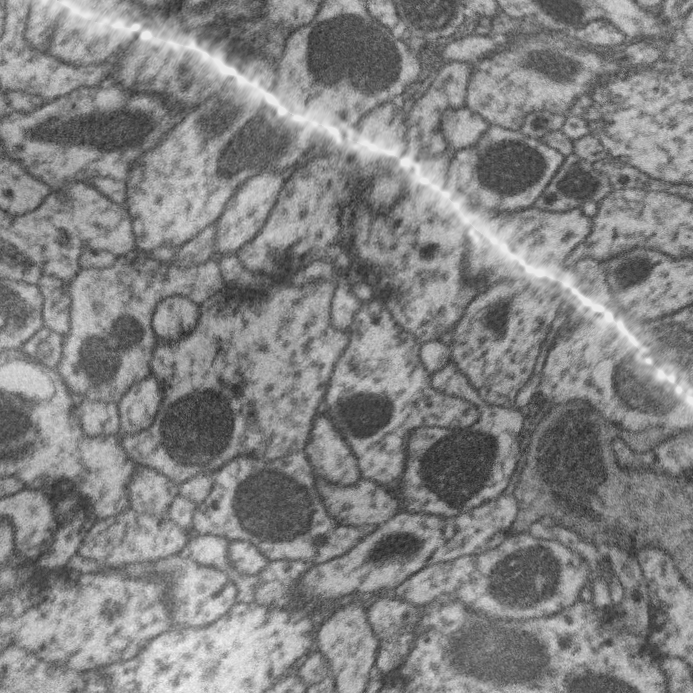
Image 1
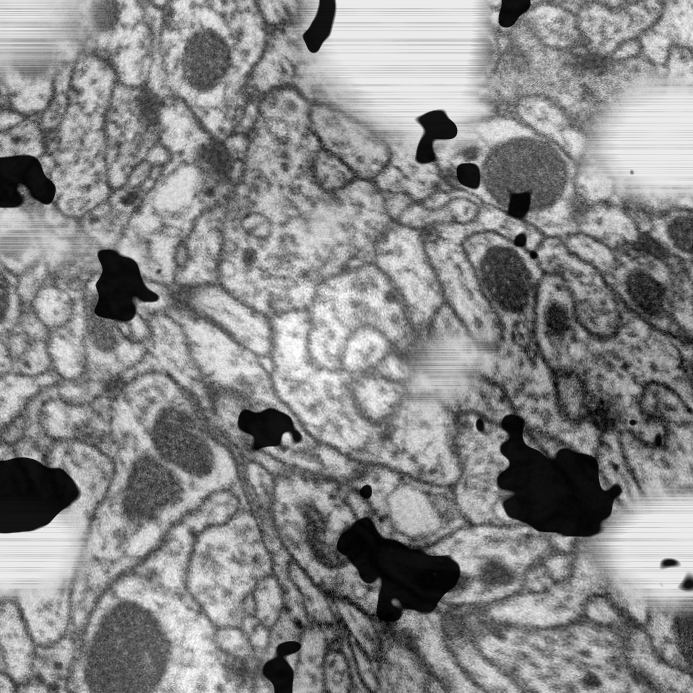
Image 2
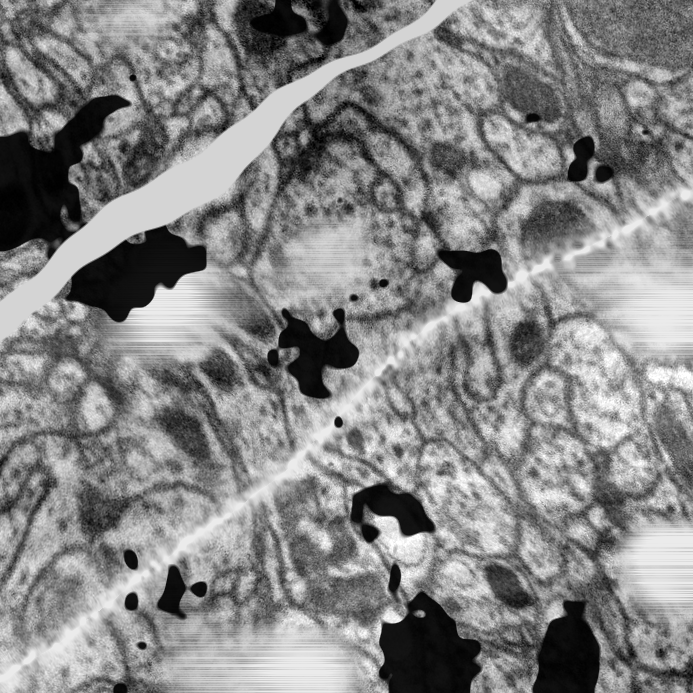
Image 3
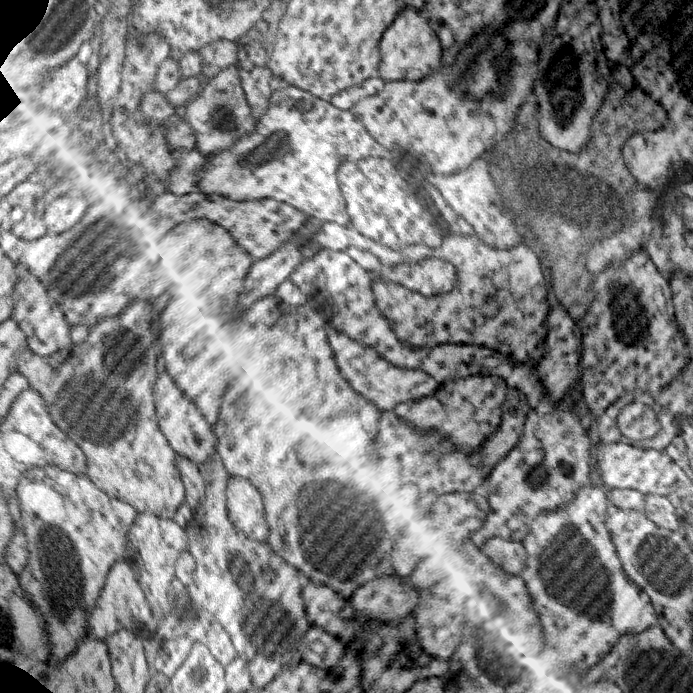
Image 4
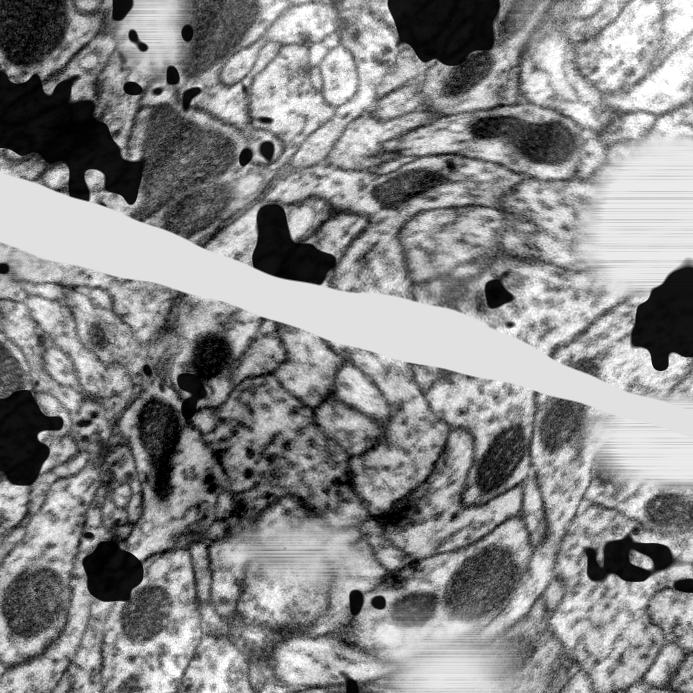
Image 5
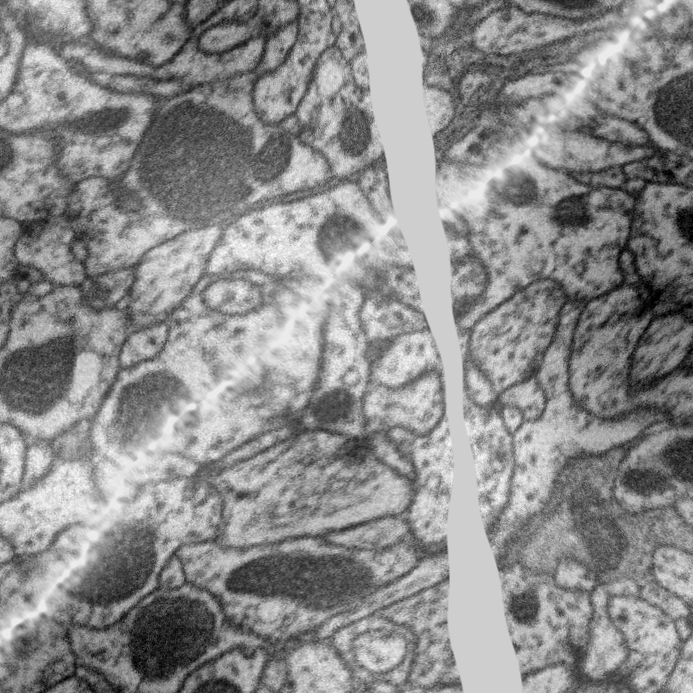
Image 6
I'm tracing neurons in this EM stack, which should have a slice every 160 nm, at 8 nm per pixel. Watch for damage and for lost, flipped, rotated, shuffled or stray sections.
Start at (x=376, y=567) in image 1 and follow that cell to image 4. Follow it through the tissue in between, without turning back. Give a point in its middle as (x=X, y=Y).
(x=558, y=368)

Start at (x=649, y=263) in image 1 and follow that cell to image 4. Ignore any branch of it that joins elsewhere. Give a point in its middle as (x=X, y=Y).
(x=410, y=50)

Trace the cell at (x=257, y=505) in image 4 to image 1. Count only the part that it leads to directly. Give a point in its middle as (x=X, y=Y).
(x=176, y=317)

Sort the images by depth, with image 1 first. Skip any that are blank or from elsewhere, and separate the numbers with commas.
1, 4, 6, 5, 2, 3

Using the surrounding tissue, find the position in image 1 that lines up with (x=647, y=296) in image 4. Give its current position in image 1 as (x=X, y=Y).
(x=534, y=605)

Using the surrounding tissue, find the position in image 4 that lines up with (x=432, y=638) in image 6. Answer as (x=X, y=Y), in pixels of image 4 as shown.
(x=647, y=378)

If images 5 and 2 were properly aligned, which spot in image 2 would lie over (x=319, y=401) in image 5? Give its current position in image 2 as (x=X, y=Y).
(x=324, y=306)

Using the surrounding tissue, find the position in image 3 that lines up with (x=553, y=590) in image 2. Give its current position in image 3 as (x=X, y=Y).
(x=515, y=635)

